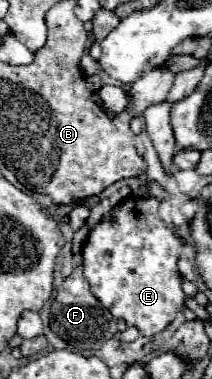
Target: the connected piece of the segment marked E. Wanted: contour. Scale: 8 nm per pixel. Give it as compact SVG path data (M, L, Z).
M154 196L122 200L110 210L104 220L94 224L82 248L84 276L90 282L92 294L104 308L110 310L116 320L124 320L126 326L138 328L140 336L156 336L164 332L176 320L176 314L182 312L182 308L186 306L182 274L178 270L184 238L158 216L158 206L160 200Z

